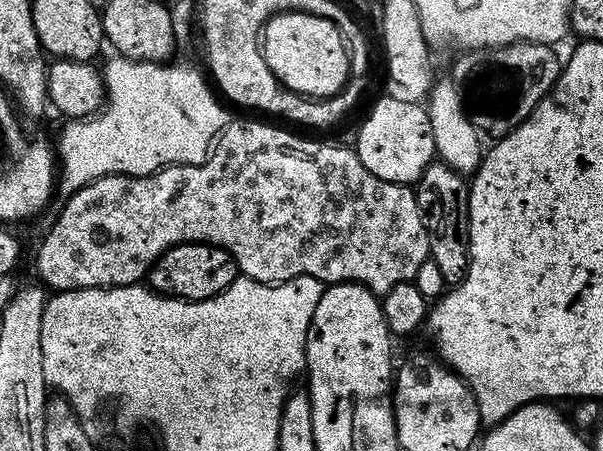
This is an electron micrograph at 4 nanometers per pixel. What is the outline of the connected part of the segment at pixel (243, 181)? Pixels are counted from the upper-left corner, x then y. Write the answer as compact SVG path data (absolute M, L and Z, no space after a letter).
M239 119L236 121L228 122L227 126L223 128L217 142L214 144L213 150L205 163L176 163L173 167L163 167L159 171L154 171L152 175L106 175L100 179L93 180L92 183L86 183L84 187L72 190L71 195L67 199L67 204L59 211L59 216L55 219L55 224L47 231L47 236L43 239L43 244L39 247L39 253L35 257L35 271L39 274L38 282L44 288L50 289L52 292L58 293L61 291L80 291L82 287L129 287L140 282L139 279L148 274L151 268L158 263L159 259L171 247L176 247L182 243L212 243L215 247L223 247L232 255L236 261L238 270L242 272L246 278L253 281L261 281L262 283L284 283L293 277L301 277L308 275L314 279L319 279L324 285L333 283L359 283L362 287L367 287L374 295L382 296L389 293L389 289L393 289L393 285L412 282L418 278L417 273L420 271L423 263L427 263L430 258L428 231L424 227L423 218L420 215L420 207L417 205L416 195L414 188L404 183L397 183L393 181L385 181L381 177L377 177L373 173L369 173L369 169L365 169L365 165L361 165L359 154L355 152L350 146L347 147L334 147L331 143L318 143L315 139L302 139L299 135L294 135L291 131L282 131L279 127L274 127L271 123L258 123L255 119Z

